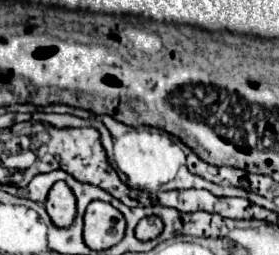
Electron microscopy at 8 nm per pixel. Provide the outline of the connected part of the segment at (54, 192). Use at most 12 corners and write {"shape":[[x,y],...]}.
{"shape":[[57,181],[45,209],[57,227],[75,219],[75,197]]}

